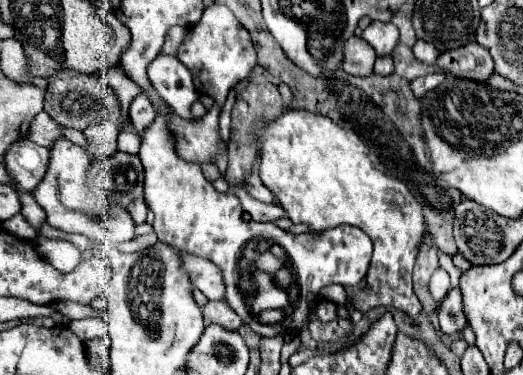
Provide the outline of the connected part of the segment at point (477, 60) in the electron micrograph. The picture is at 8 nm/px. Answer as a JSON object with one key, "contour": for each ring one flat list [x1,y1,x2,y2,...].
{"contour":[[478,42,440,54,436,64,444,70,450,70,458,78,472,78,472,80,486,80,494,72,492,56]]}

